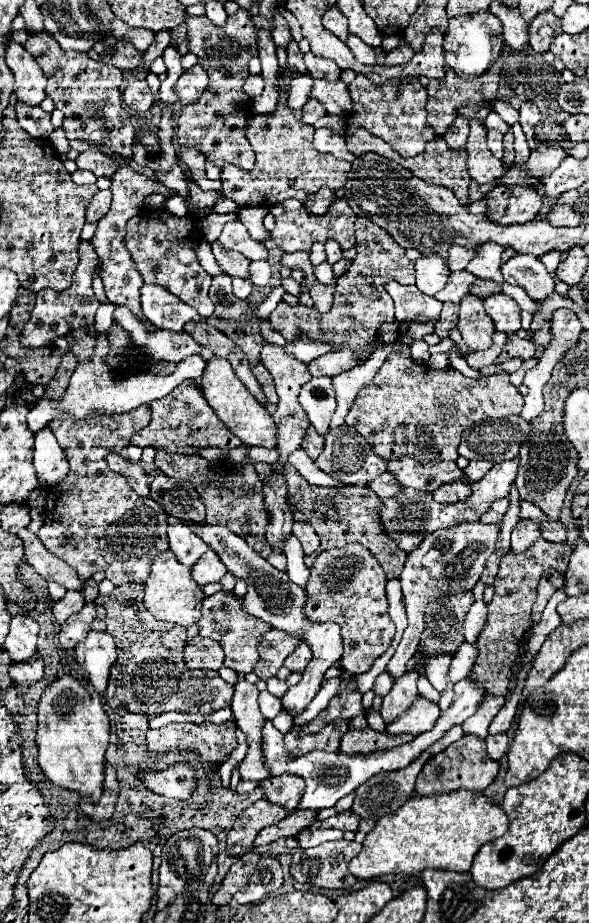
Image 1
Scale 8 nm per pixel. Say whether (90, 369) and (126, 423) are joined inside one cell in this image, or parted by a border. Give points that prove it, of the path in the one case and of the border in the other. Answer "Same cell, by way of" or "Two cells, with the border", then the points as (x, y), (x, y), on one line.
Two cells, with the border (57, 418), (65, 417), (66, 415), (73, 415), (78, 419), (85, 419), (89, 414), (121, 415), (123, 412), (130, 412), (139, 406), (149, 405)

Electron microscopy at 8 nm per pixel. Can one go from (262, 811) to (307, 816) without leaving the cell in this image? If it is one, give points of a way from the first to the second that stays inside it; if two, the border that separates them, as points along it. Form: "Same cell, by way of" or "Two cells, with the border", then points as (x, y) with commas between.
Two cells, with the border (253, 847), (252, 845), (257, 834), (263, 828), (280, 822), (288, 813)

